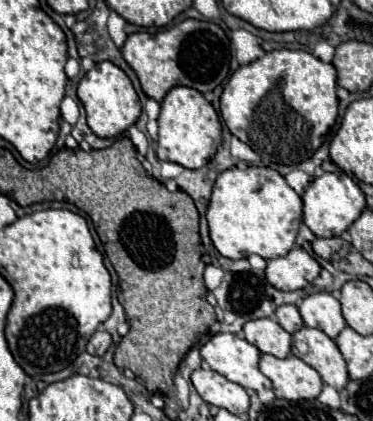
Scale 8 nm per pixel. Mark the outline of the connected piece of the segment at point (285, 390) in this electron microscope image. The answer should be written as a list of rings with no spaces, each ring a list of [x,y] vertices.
[[[261,355],[259,369],[273,381],[273,391],[279,399],[287,401],[317,399],[323,389],[321,375],[295,355],[289,355],[285,359]]]

